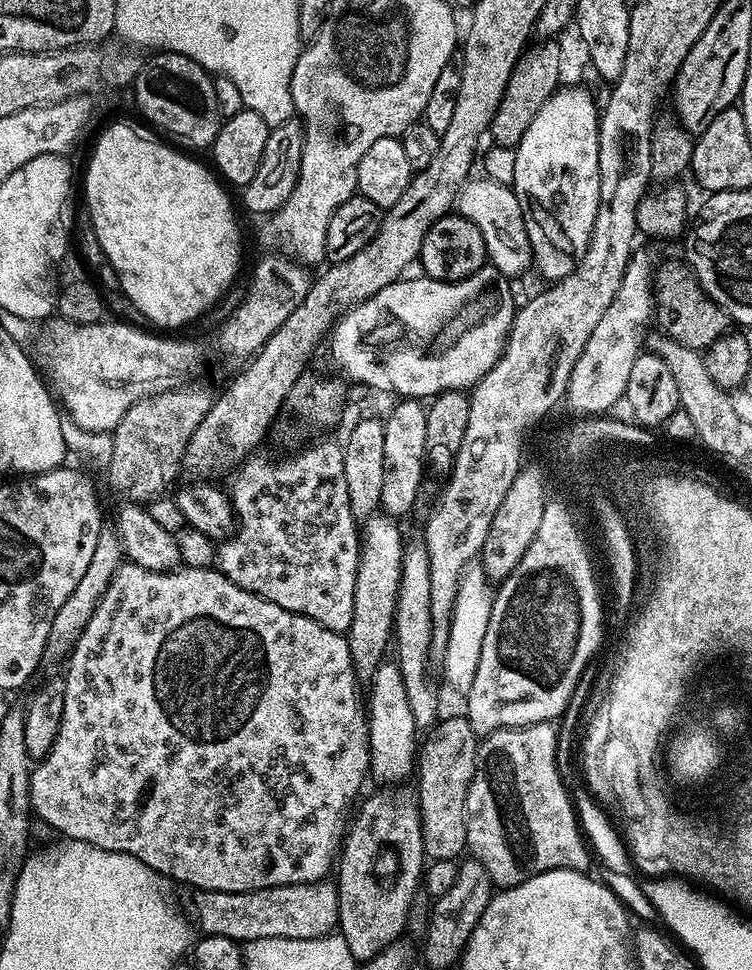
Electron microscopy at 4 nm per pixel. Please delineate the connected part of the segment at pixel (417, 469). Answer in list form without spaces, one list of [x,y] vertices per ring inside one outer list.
[[[414,398],[401,399],[390,418],[385,419],[383,442],[383,494],[381,507],[383,511],[396,518],[396,508],[400,508],[400,518],[412,512],[420,486],[422,484],[422,462],[426,438],[425,407]]]

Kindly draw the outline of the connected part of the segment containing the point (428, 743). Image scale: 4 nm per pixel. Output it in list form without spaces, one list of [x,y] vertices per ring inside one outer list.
[[[465,715],[441,717],[431,725],[428,737],[423,737],[418,748],[418,774],[424,779],[424,797],[418,801],[419,822],[421,824],[424,855],[429,861],[456,860],[460,851],[465,851],[468,839],[468,821],[466,819],[466,794],[472,781],[472,772],[476,769],[477,735],[472,733],[472,728]]]

